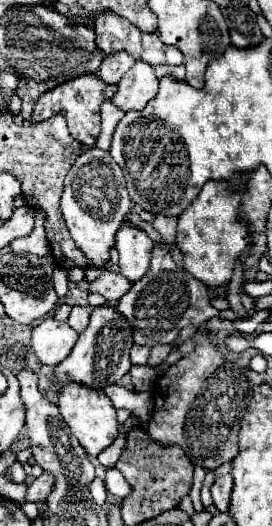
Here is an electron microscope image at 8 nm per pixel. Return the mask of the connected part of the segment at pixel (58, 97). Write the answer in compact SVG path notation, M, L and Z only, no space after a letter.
M81 75L79 79L71 79L55 89L43 93L43 97L39 97L39 101L35 103L33 123L41 123L41 121L49 119L59 109L67 115L67 125L69 125L71 135L85 147L93 147L99 137L99 131L101 131L101 103L105 99L111 99L115 95L115 91L117 91L115 85L107 85L97 75Z

